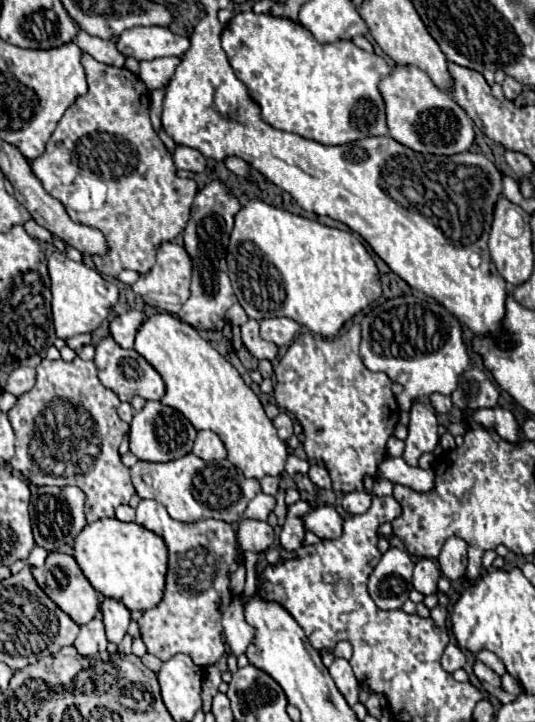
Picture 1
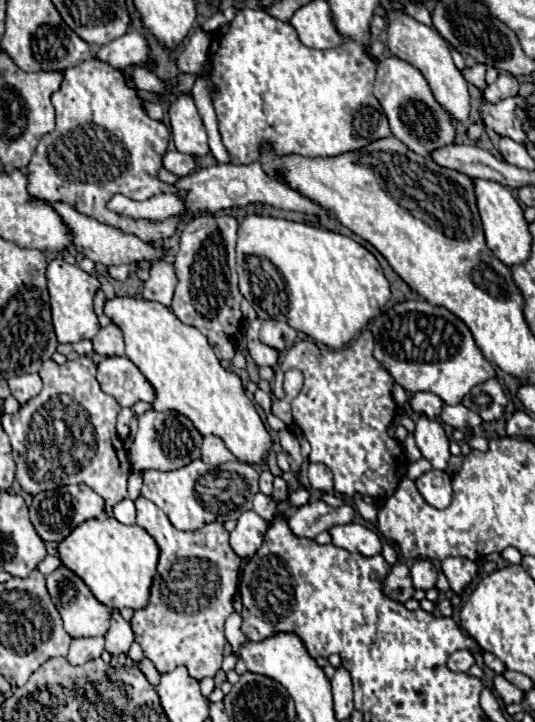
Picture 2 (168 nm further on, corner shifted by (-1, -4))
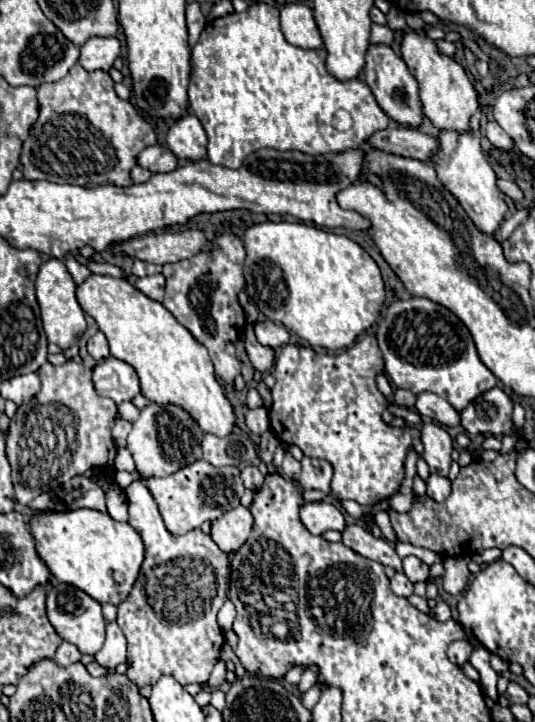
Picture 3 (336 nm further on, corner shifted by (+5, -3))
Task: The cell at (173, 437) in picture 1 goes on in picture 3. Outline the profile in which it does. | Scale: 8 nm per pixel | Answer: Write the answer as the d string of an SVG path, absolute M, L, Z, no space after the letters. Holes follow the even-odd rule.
M148 404L140 418L134 422L134 428L128 436L128 450L134 456L136 468L144 478L152 476L170 476L180 468L202 458L202 436L204 432L192 420L192 416L176 404Z

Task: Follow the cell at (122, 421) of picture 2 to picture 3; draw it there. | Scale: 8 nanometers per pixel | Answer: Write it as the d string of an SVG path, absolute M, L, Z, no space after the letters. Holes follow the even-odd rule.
M122 418L116 420L116 426L112 430L112 436L114 436L114 442L116 442L118 448L124 448L126 446L126 436L130 434L130 430L132 430L132 424L130 422L126 422Z

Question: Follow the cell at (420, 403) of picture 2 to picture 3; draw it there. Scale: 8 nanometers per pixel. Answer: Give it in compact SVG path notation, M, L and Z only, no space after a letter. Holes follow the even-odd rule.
M396 390L394 392L394 402L396 406L404 406L404 408L414 408L414 402L416 402L416 396L410 392L410 390Z

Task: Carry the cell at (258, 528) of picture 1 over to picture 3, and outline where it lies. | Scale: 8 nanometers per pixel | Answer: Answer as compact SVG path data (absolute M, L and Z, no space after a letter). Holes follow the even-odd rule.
M236 506L234 510L228 510L222 514L222 518L212 520L210 526L210 538L218 544L222 552L236 552L248 538L252 530L252 514L244 506Z

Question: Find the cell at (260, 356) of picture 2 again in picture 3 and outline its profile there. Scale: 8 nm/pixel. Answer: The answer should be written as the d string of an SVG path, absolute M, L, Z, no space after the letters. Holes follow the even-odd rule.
M252 328L246 330L246 354L248 354L252 366L254 366L256 370L260 370L260 372L270 370L272 364L274 364L274 350L270 350L268 346L262 346L262 344L256 340Z

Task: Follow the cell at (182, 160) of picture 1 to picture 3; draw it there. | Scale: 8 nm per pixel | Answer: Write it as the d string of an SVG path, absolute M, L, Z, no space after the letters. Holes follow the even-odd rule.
M154 144L154 146L144 148L138 154L138 166L146 168L150 172L170 172L178 166L178 160L170 150L162 148L160 144Z

